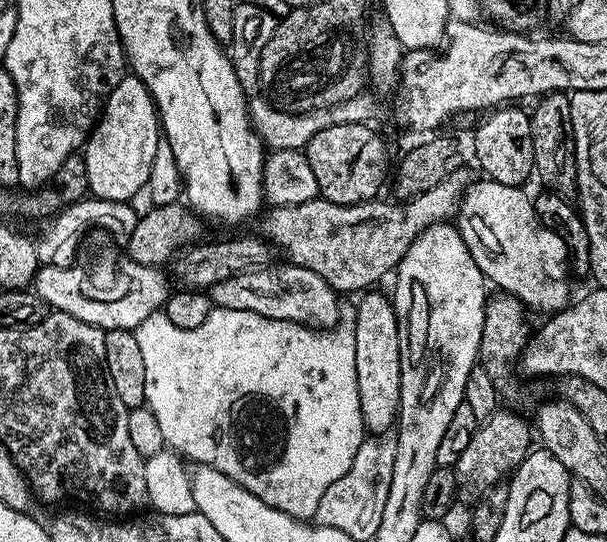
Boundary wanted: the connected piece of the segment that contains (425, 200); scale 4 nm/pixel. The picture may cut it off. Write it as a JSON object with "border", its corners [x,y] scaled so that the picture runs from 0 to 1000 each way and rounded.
{"border":[[[758,310],[718,345],[707,347],[675,371],[613,369],[570,380],[549,376],[527,362],[488,380],[456,380],[442,386],[425,404],[425,430],[448,456],[461,454],[473,461],[471,482],[478,489],[522,502],[522,509],[529,509],[529,517],[540,520],[554,539],[598,539],[616,530],[611,528],[616,520],[628,518],[638,504],[643,507],[656,493],[667,465],[674,465],[680,443],[687,443],[700,421],[755,397],[763,356],[778,334],[779,323],[769,310]]]}

